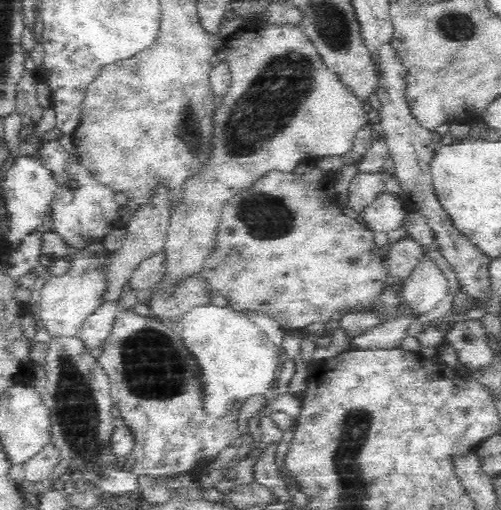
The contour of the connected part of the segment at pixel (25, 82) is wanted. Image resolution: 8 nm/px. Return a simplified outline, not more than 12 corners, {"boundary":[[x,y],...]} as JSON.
{"boundary":[[24,70],[16,84],[16,111],[38,126],[44,107],[37,81]]}

